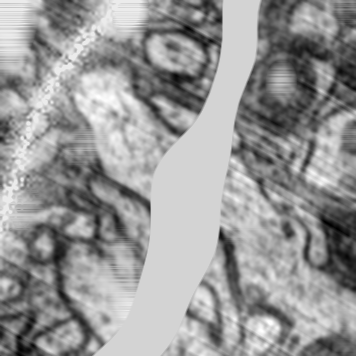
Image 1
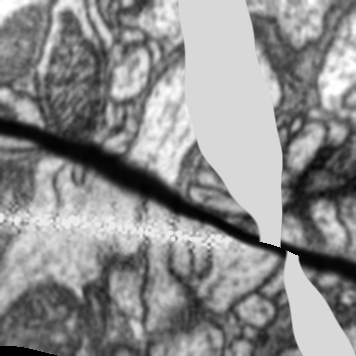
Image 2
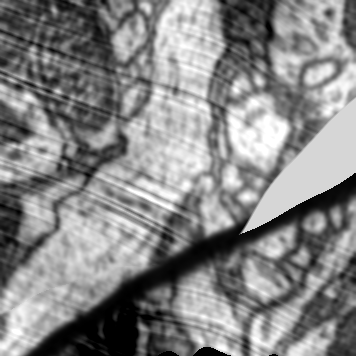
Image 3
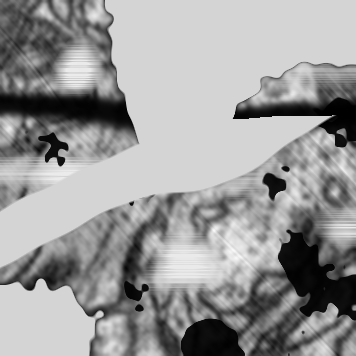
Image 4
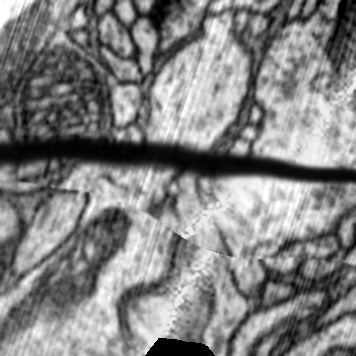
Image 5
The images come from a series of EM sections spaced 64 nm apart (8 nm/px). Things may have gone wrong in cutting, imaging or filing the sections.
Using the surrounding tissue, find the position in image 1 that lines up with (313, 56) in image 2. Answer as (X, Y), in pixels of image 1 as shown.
(46, 33)

